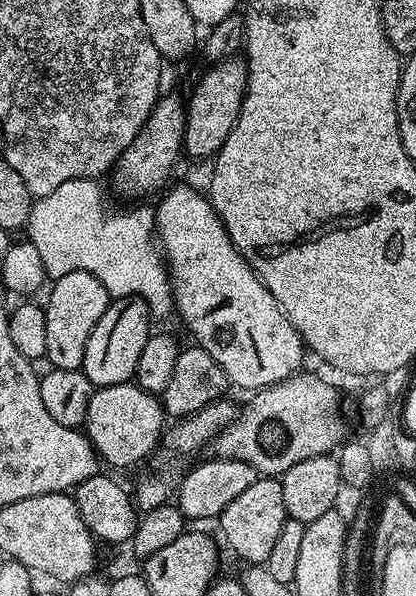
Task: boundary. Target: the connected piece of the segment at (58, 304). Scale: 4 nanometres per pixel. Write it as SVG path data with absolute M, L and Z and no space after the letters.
M69 271L69 275L54 278L51 294L45 300L46 360L57 369L82 370L85 359L85 343L97 327L97 319L105 315L109 294L92 273Z

